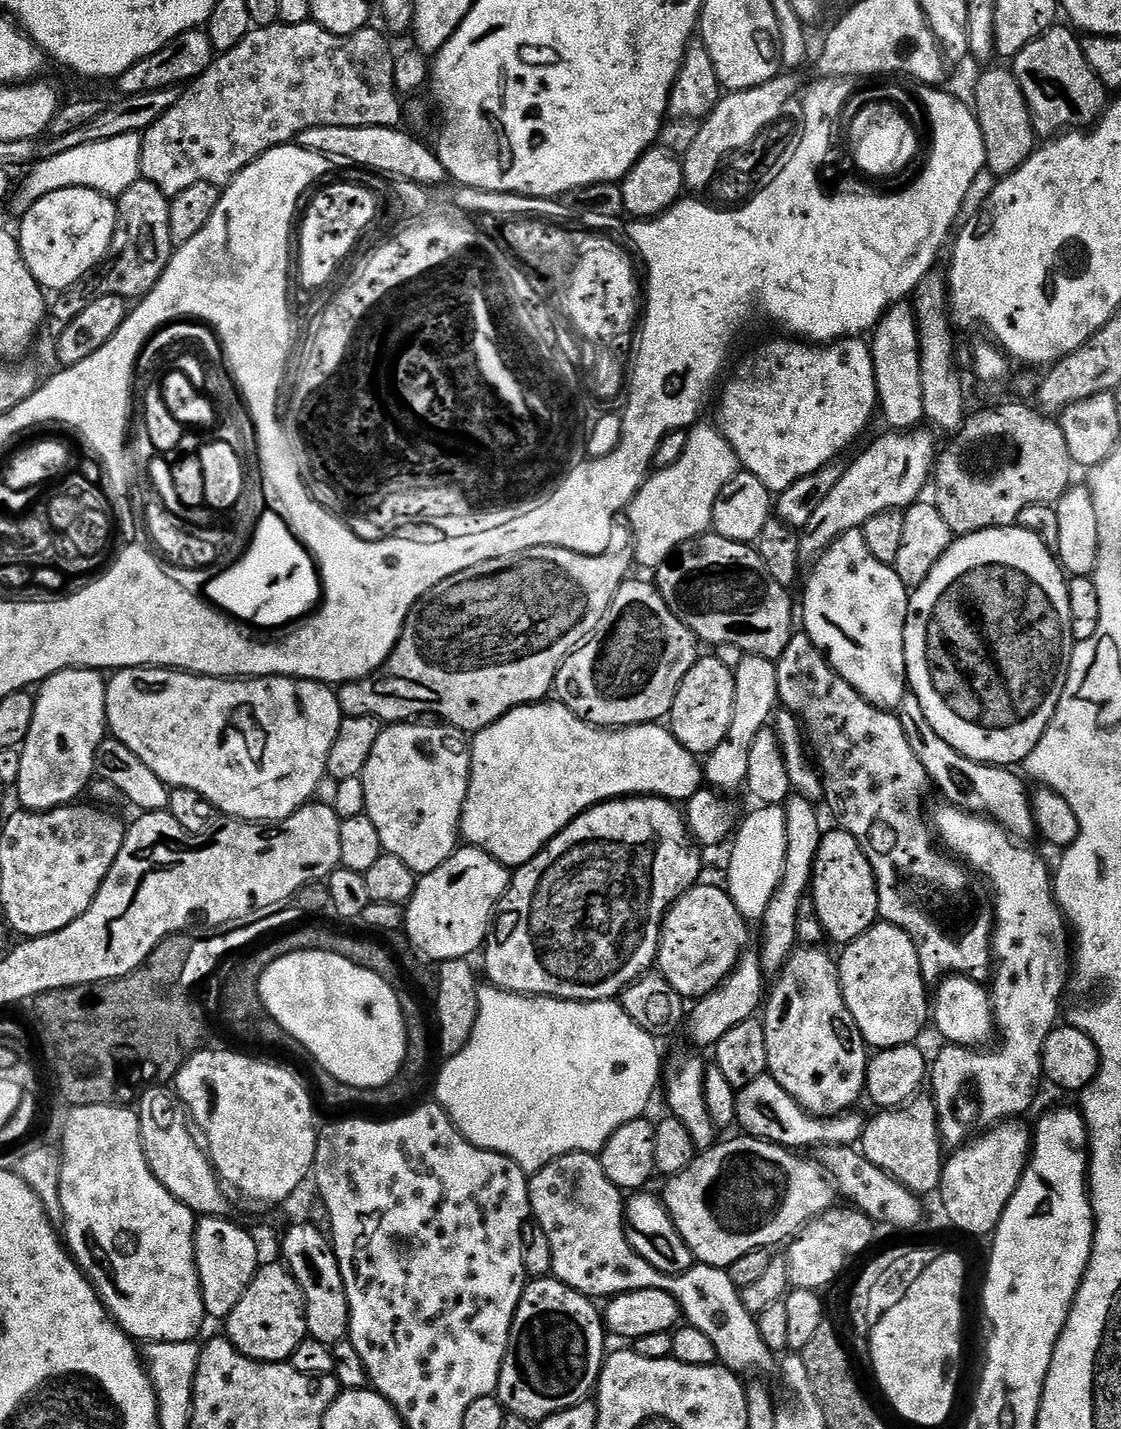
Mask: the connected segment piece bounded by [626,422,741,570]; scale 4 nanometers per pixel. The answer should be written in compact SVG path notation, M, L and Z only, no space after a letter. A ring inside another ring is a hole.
M697 423L687 433L688 441L680 457L665 468L657 467L626 509L628 524L632 527L632 540L636 543L636 560L649 570L659 568L681 544L705 535L712 528L714 502L718 494L726 482L741 471L736 451L719 427L712 425L711 428L704 423Z

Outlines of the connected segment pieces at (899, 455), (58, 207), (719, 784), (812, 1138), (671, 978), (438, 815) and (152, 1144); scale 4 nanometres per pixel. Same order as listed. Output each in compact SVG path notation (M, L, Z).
M888 430L885 431L885 436L880 436L876 441L873 442L872 445L869 446L868 449L865 450L864 453L861 454L860 457L857 458L856 461L853 462L852 465L847 469L846 467L840 473L840 481L838 482L838 486L834 486L834 490L830 490L830 494L826 498L826 502L822 502L822 506L818 506L818 510L814 510L814 518L810 518L810 522L808 523L806 531L803 535L800 536L800 555L803 557L805 561L812 562L819 558L826 549L829 548L833 544L835 540L837 540L842 534L846 534L847 532L854 532L860 529L863 529L865 522L867 522L870 518L874 518L878 514L882 514L883 512L894 512L897 510L907 510L912 507L913 504L917 503L921 499L920 496L924 492L924 487L929 487L930 481L934 476L934 465L938 459L938 447L936 448L936 440L931 436L928 432L920 432L921 430Z
M56 188L54 194L38 198L38 202L27 208L23 215L24 221L18 231L20 253L40 287L52 294L59 294L74 286L93 271L108 252L116 233L116 200L104 196L96 188Z
M746 654L742 662L734 669L734 718L730 722L728 739L721 742L706 757L706 780L715 791L721 794L736 792L745 787L747 767L750 761L750 750L754 740L763 728L769 727L778 708L777 661L768 660L765 656Z
M762 1075L754 1082L750 1082L750 1086L739 1089L736 1093L736 1121L737 1125L744 1127L743 1131L749 1136L755 1136L758 1140L768 1140L772 1144L780 1144L783 1148L789 1150L801 1150L800 1148L819 1149L821 1146L852 1146L859 1141L864 1134L865 1117L859 1116L859 1111L849 1110L839 1116L825 1118L822 1116L812 1116L809 1112L804 1111L804 1107L794 1098L790 1098L790 1094L786 1094L786 1090L782 1090L782 1086L778 1086L778 1082L770 1075Z
M704 883L689 888L664 913L660 948L656 951L660 975L685 998L699 998L713 992L736 969L748 940L749 925L727 891Z
M392 722L381 727L362 773L364 811L378 829L385 853L402 858L417 874L438 870L456 851L472 765L465 733L451 726L431 728L428 724Z
M156 1087L144 1088L144 1097L140 1100L140 1108L138 1107L140 1141L144 1143L144 1153L154 1178L158 1178L158 1182L162 1182L162 1186L166 1186L166 1190L170 1190L170 1194L174 1194L174 1198L181 1200L191 1212L201 1217L224 1216L228 1200L220 1193L221 1181L216 1169L212 1167L207 1151L198 1143L186 1119L185 1109L169 1089L168 1093L166 1089Z

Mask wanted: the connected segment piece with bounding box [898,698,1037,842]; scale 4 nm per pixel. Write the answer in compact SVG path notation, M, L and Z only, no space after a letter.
M908 698L908 708L899 708L898 717L902 730L909 739L910 750L914 750L918 762L922 762L929 781L935 787L936 784L940 787L941 794L945 796L943 799L958 808L964 808L967 812L983 813L1002 825L1017 841L1031 841L1031 836L1035 837L1037 830L1032 813L1030 788L1012 773L1015 771L1011 767L980 764L954 750L954 746L934 734L934 726L928 728L930 722L926 722L926 714L920 716L921 709L912 708L912 698Z

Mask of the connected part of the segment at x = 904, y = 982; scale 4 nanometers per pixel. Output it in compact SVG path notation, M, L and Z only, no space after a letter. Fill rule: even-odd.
M877 922L872 925L871 928L866 929L858 939L852 941L851 944L847 945L843 949L844 952L841 956L838 956L838 967L840 969L840 989L844 995L844 1001L846 1006L850 1010L850 1014L854 1018L854 1022L858 1026L858 1030L862 1034L864 1043L868 1045L869 1049L879 1050L882 1048L893 1048L894 1046L902 1046L903 1044L916 1044L919 1041L920 1031L924 1027L929 1027L930 1024L930 992L927 992L924 987L926 987L926 981L922 970L920 969L920 955L916 949L916 944L912 940L912 936L909 932L904 932L901 928L896 927L894 924L889 924L887 922Z

